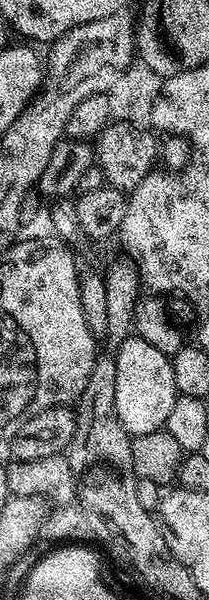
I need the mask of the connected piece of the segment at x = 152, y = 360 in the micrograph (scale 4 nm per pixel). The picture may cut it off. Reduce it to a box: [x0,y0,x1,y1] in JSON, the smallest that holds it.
[114,336,177,436]

